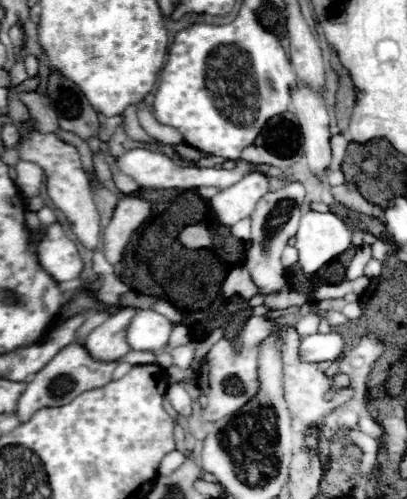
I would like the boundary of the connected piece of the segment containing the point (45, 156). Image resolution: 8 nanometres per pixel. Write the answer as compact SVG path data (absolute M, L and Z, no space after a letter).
M31 131L31 135L21 141L17 145L19 149L19 159L23 161L31 161L35 165L39 165L45 171L45 185L47 185L47 195L51 197L53 205L57 209L63 211L63 215L67 217L73 233L77 235L77 239L87 247L87 249L95 249L97 241L99 241L99 211L93 203L93 195L89 189L89 183L85 183L85 175L83 175L83 167L81 167L81 159L79 159L79 151L61 141L57 133L39 133L39 131Z

